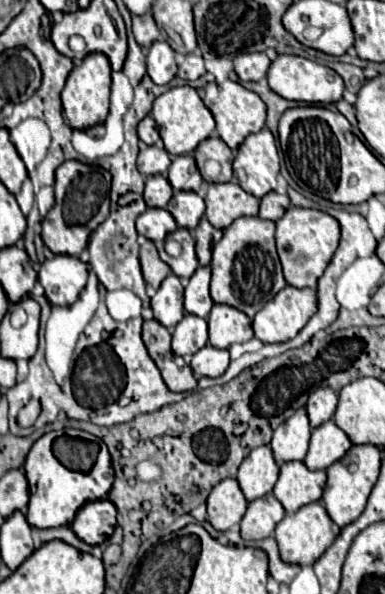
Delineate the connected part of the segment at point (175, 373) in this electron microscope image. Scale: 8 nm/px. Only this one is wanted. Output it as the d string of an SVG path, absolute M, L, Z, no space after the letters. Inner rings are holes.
M157 320L143 322L143 342L169 390L191 392L197 388L197 378L191 366L171 350L171 332L163 324Z

